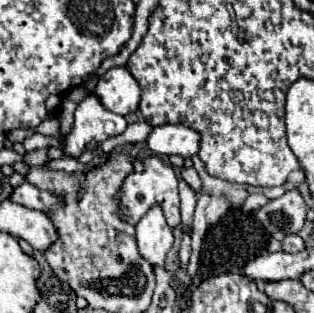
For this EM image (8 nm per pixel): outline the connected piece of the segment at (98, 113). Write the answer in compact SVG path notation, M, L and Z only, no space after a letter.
M88 94L74 112L74 126L64 138L64 152L78 156L94 144L114 138L126 130L126 118L110 112L96 94Z

